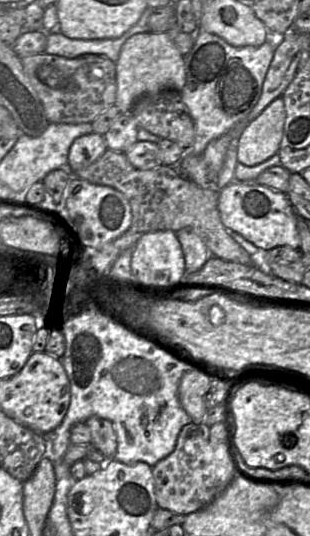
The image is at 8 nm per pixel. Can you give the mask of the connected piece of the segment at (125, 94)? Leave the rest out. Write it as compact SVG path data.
M145 32L130 37L116 62L116 101L120 113L130 113L138 99L171 89L180 92L186 83L184 56L165 33Z

